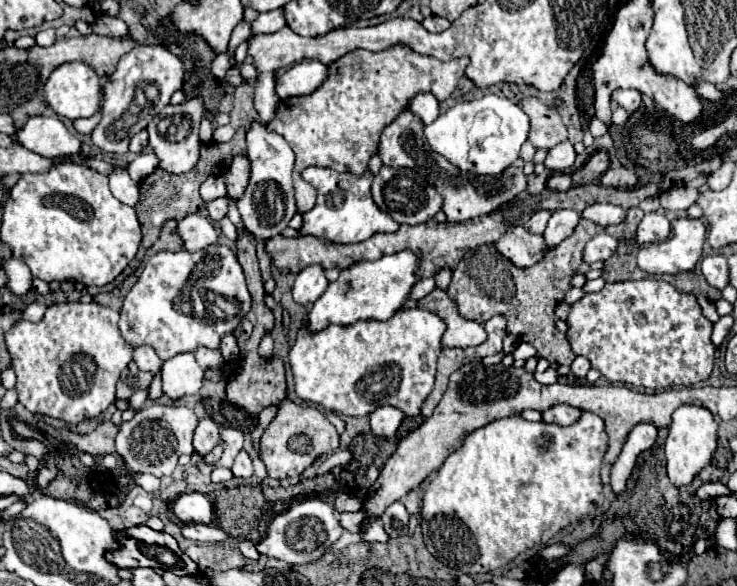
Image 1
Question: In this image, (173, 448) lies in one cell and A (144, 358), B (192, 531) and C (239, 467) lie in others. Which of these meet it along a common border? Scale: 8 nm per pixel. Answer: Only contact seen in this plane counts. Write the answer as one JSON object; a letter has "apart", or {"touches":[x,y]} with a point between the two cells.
{"A":"apart","B":"apart","C":"apart"}

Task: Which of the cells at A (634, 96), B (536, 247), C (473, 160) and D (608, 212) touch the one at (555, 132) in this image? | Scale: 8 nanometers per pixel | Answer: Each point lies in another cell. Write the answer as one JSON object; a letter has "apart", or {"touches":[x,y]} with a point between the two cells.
{"A":"apart","B":"apart","C":{"touches":[529,119]},"D":"apart"}

